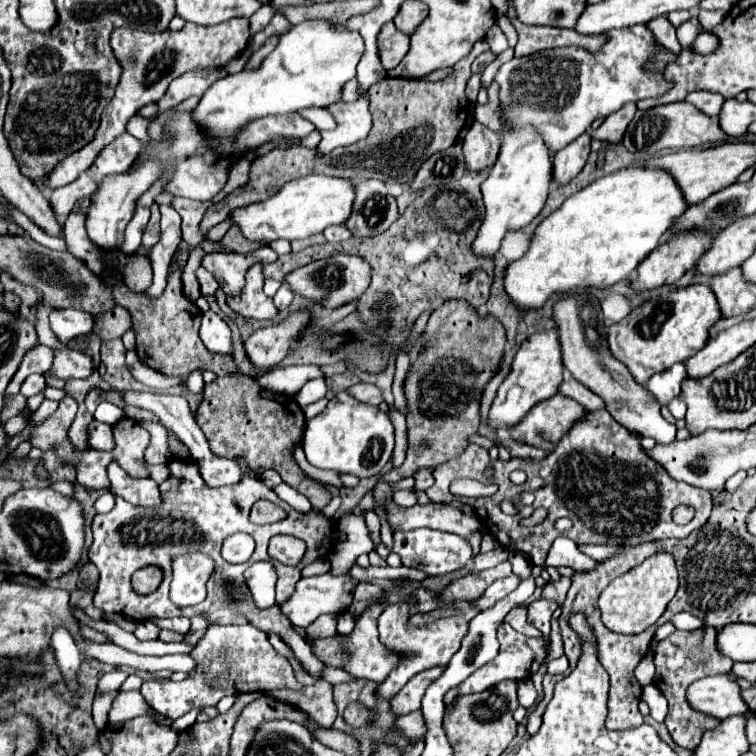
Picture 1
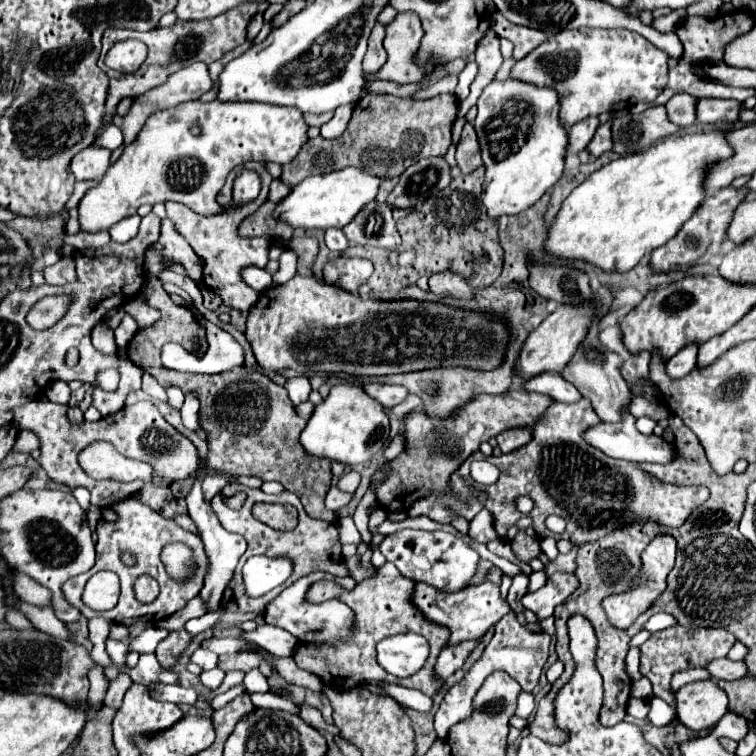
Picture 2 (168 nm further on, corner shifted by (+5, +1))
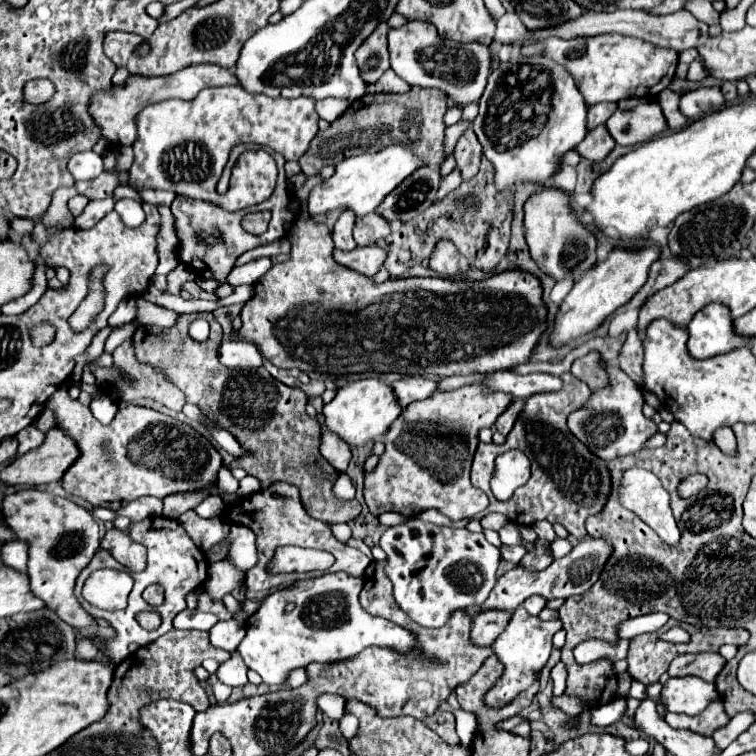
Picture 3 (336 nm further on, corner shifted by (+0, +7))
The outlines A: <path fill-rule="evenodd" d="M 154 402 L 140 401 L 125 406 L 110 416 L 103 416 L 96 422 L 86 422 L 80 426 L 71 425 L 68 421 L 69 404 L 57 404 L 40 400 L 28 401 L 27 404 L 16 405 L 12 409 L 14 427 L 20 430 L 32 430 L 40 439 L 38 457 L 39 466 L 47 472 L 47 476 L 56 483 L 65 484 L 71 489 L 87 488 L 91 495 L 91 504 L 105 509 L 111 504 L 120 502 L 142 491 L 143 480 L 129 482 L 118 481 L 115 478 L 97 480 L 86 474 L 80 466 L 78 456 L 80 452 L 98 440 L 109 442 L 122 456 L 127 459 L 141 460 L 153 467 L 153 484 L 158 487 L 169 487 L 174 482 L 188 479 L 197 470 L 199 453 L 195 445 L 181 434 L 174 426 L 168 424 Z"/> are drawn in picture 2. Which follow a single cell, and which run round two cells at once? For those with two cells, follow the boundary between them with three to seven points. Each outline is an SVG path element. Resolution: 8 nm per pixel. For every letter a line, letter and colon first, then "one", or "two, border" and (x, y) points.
A: one

